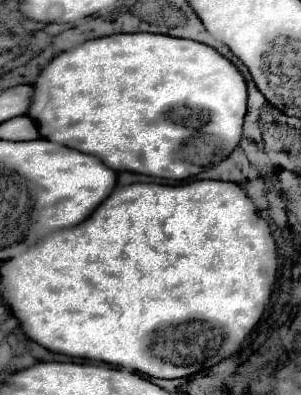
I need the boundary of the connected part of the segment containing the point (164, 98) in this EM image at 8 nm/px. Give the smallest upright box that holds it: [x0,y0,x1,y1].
[27,33,247,179]

